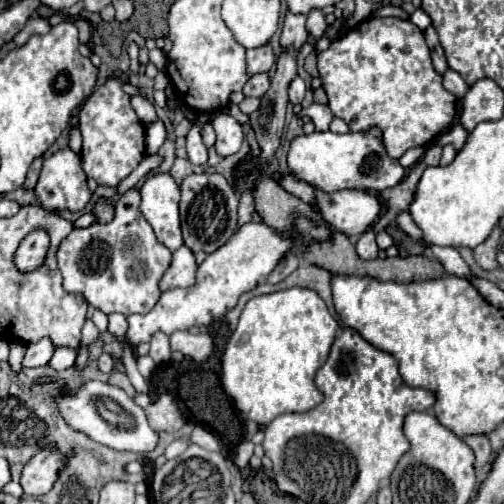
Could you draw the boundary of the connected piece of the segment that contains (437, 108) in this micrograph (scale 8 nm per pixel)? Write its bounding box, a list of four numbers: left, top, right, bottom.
[318,18,456,158]

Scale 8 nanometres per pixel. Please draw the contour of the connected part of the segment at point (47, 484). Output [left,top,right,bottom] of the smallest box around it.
[20,450,62,496]

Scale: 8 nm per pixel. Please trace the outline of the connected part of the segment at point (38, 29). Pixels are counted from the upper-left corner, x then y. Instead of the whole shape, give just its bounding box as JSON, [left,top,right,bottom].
[14,16,50,46]

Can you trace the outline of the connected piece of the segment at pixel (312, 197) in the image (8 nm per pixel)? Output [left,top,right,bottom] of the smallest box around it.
[280,174,316,206]

